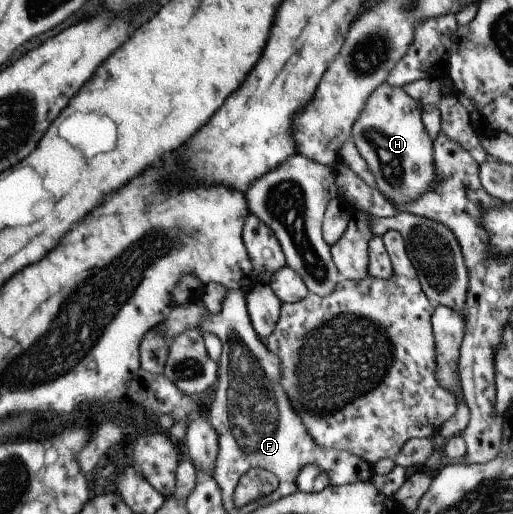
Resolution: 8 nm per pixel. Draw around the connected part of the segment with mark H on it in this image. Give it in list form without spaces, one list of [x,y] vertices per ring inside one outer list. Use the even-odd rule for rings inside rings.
[[[384,82],[372,90],[352,125],[350,140],[374,177],[375,188],[390,204],[408,204],[438,184],[434,180],[433,141],[424,130],[420,104],[402,87]]]

